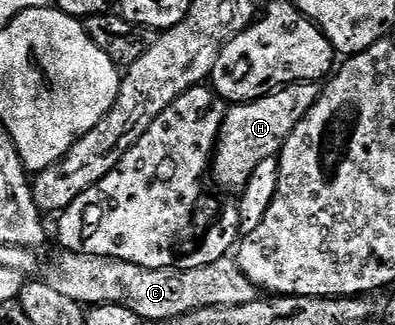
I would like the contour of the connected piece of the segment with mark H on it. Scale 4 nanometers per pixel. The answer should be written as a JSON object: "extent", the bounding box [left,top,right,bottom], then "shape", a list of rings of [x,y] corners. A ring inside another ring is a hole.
{"extent":[210,81,320,191],"shape":[[[298,81],[296,85],[284,85],[265,94],[256,101],[240,101],[228,108],[221,123],[219,142],[215,144],[215,154],[211,157],[210,176],[223,189],[242,191],[253,175],[253,169],[261,164],[261,159],[278,157],[283,152],[289,135],[301,119],[317,103],[320,86],[313,81]]]}

